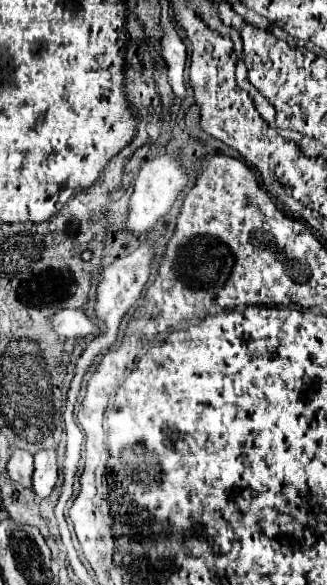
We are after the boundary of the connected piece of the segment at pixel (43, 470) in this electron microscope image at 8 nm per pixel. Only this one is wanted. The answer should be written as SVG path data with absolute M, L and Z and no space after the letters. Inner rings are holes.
M38 451L34 455L34 477L32 477L32 491L38 497L48 497L58 481L58 457L56 451ZM46 455L46 457L42 457ZM44 461L44 463L42 463Z

